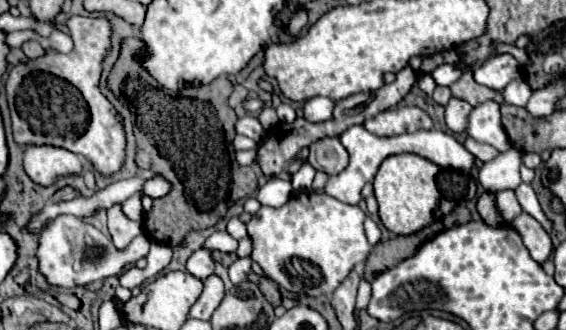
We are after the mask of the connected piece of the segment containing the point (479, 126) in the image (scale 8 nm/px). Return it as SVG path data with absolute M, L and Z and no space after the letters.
M492 99L484 101L480 107L472 109L468 135L474 137L476 141L496 147L500 153L504 153L512 147L508 141L508 135L502 127L502 121L500 121L500 105L498 105L498 101L492 101Z

